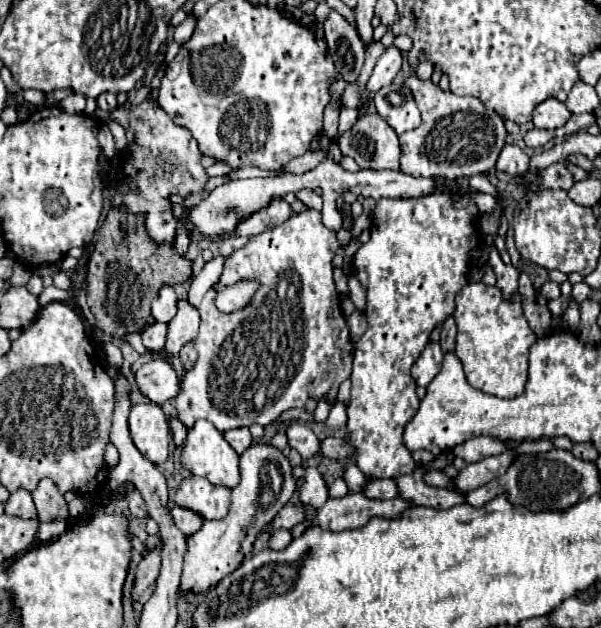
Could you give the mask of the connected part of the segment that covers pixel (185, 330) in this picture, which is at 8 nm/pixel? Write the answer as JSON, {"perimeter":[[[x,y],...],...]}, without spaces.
{"perimeter":[[[185,300],[179,302],[179,312],[175,318],[169,322],[169,332],[167,332],[167,342],[163,348],[163,356],[171,358],[177,356],[183,344],[193,342],[197,338],[199,330],[199,312]]]}

